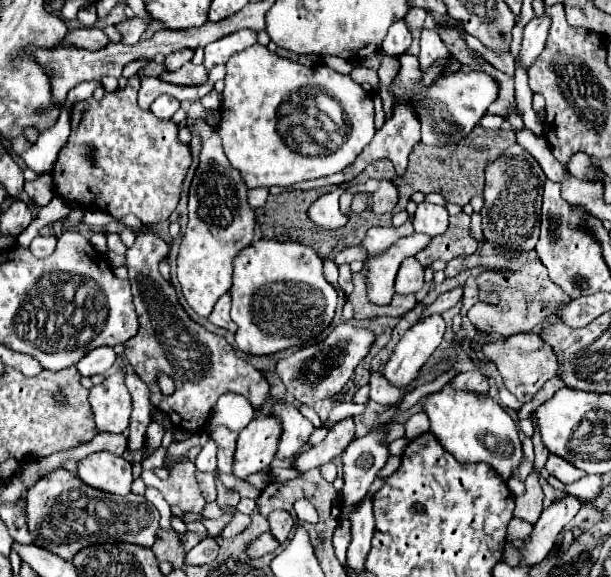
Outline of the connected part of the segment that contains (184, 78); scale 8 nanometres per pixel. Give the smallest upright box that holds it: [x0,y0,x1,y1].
[159,63,207,85]

